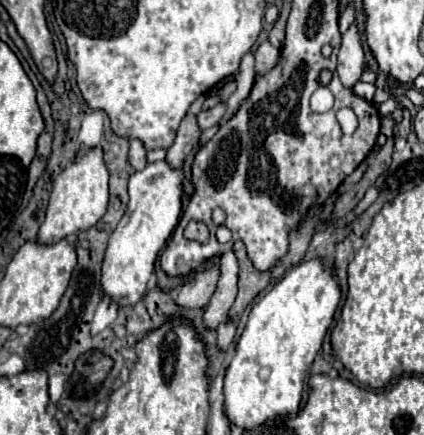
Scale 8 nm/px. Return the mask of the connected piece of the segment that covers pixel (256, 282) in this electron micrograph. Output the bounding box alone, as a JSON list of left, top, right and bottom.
[228,240,272,318]

